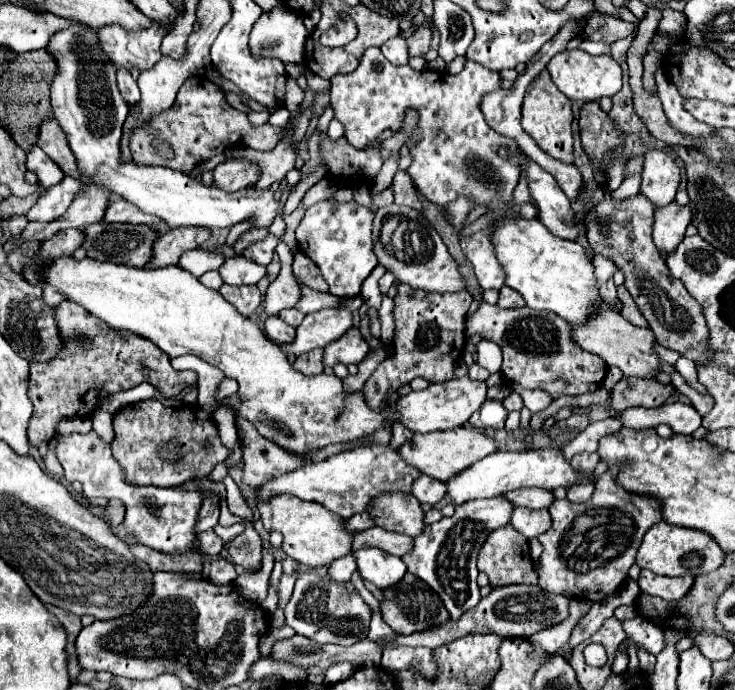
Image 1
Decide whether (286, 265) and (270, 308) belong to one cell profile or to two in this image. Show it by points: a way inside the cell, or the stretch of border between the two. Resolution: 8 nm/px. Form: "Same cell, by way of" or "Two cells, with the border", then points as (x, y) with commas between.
Same cell, by way of (279, 286)

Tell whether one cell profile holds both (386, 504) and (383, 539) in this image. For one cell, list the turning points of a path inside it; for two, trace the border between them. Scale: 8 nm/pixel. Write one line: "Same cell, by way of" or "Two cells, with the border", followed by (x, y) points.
Two cells, with the border (374, 526), (384, 528), (385, 530), (390, 530), (391, 532), (398, 532), (399, 534), (406, 534), (407, 536), (413, 537)

